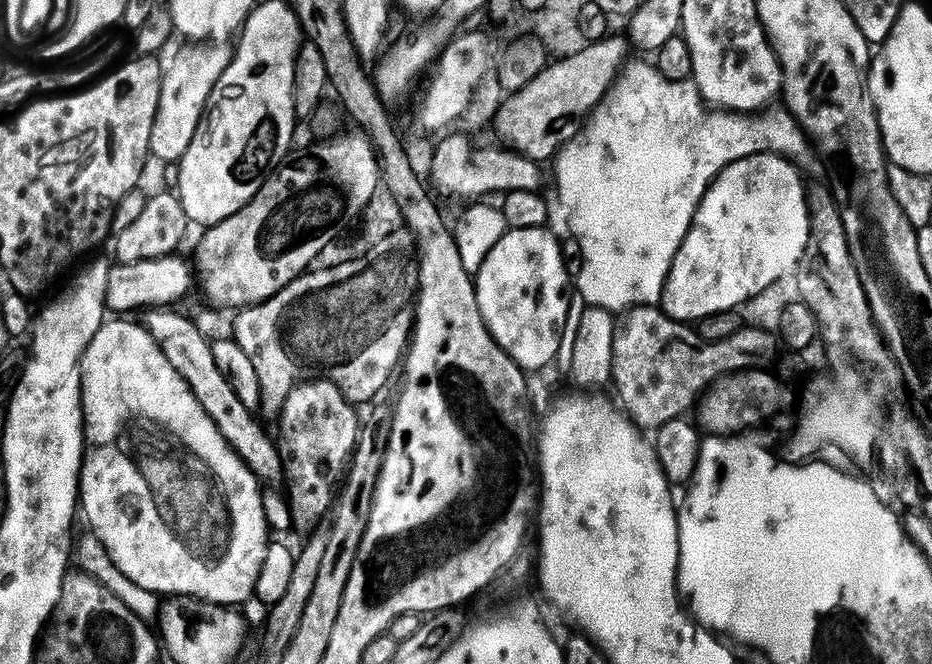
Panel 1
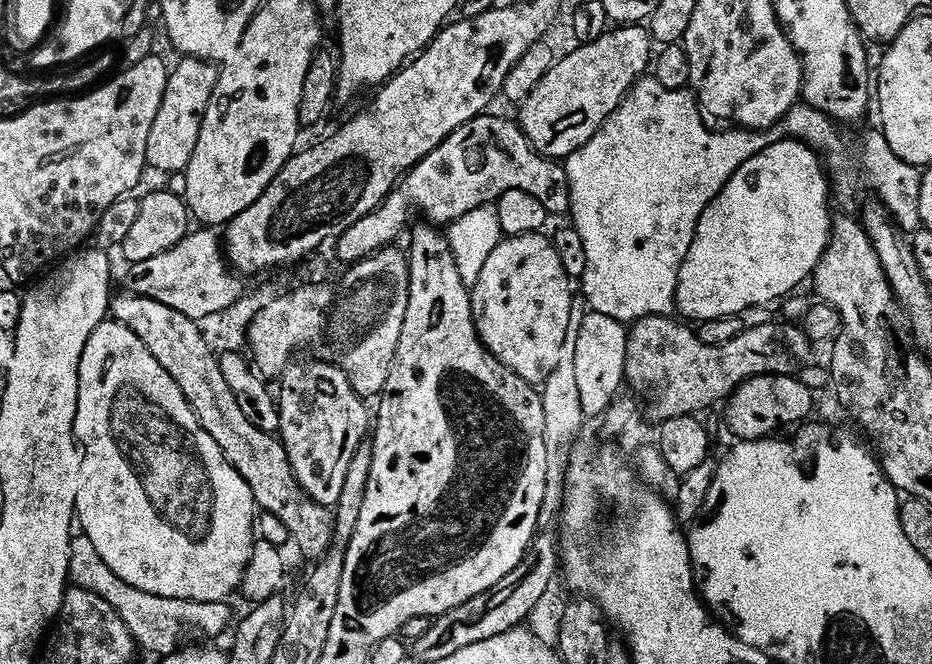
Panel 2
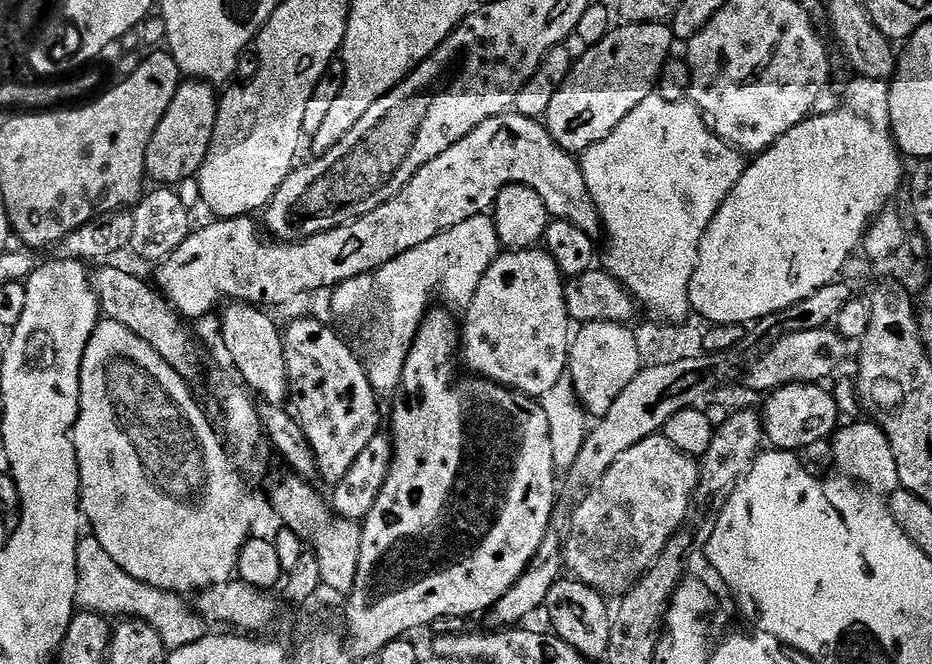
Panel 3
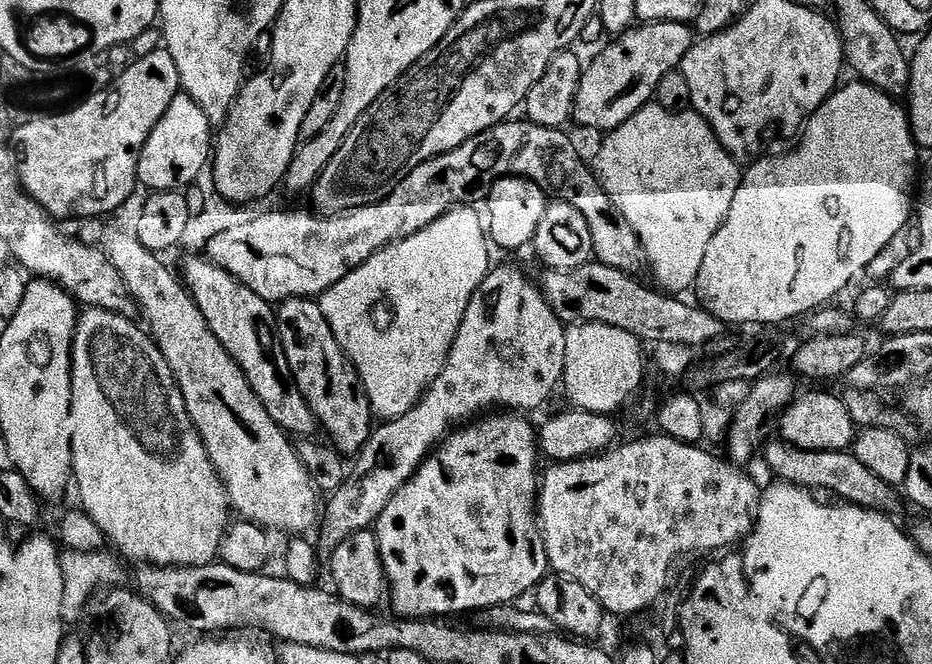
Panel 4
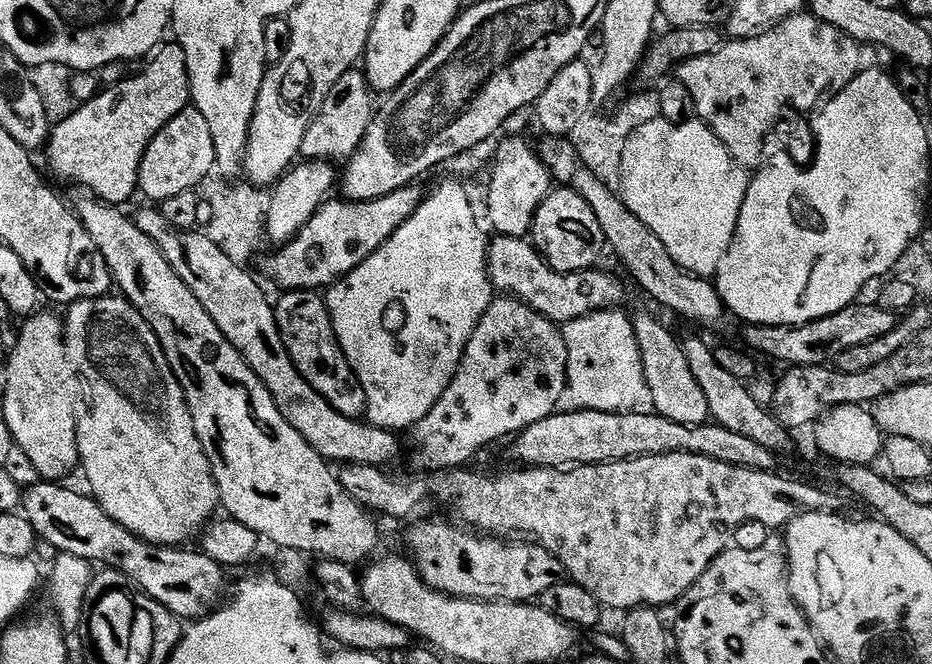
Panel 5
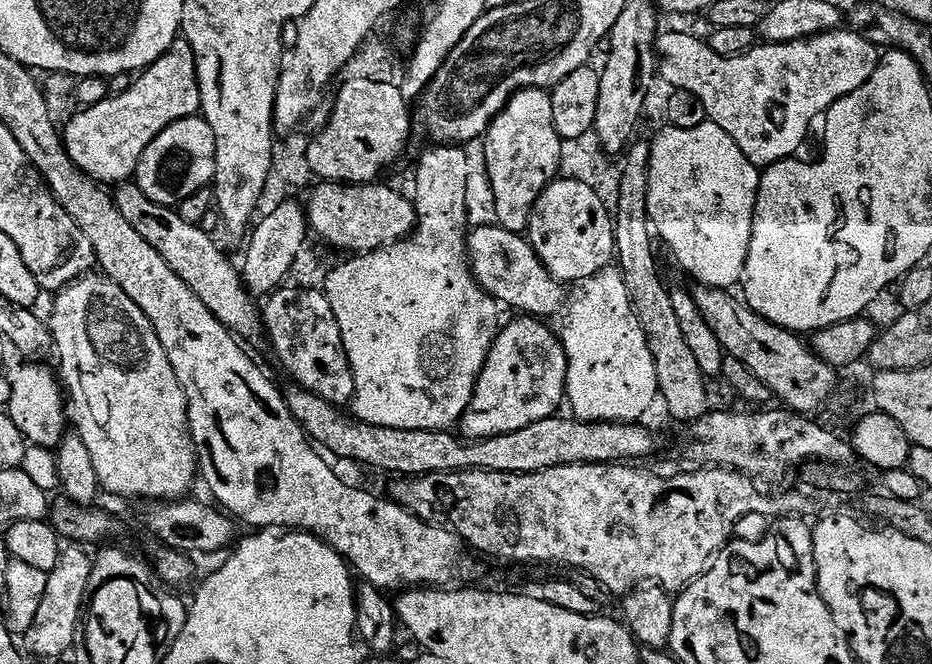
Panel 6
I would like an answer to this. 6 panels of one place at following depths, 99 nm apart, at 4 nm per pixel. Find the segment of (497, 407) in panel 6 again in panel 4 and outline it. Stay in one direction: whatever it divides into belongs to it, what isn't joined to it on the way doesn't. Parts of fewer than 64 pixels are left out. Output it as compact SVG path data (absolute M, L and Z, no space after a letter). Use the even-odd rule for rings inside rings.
M496 268L489 271L488 276L480 283L474 294L466 314L462 318L459 330L448 352L448 360L444 363L442 374L428 387L427 392L406 414L396 420L385 420L373 431L370 441L374 449L376 464L370 469L372 477L359 481L359 496L356 510L348 510L348 502L344 498L330 496L324 506L322 519L318 528L318 540L315 541L318 560L321 565L329 565L338 546L351 535L371 529L380 519L382 510L390 502L390 498L402 485L415 476L425 460L437 451L444 443L453 426L463 425L471 421L477 414L483 413L491 404L501 404L504 410L524 410L520 408L540 408L552 396L555 388L561 387L564 378L564 359L566 358L565 325L554 314L548 305L543 291L528 276L523 276L516 268Z

